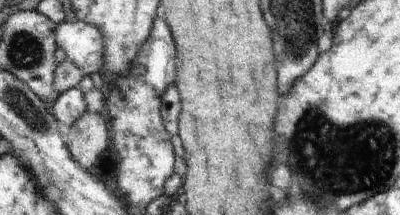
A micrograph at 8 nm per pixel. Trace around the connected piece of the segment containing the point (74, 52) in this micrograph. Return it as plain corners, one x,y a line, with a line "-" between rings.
76,21
61,22
54,32
57,49
65,53
86,76
103,74
104,39
96,27

